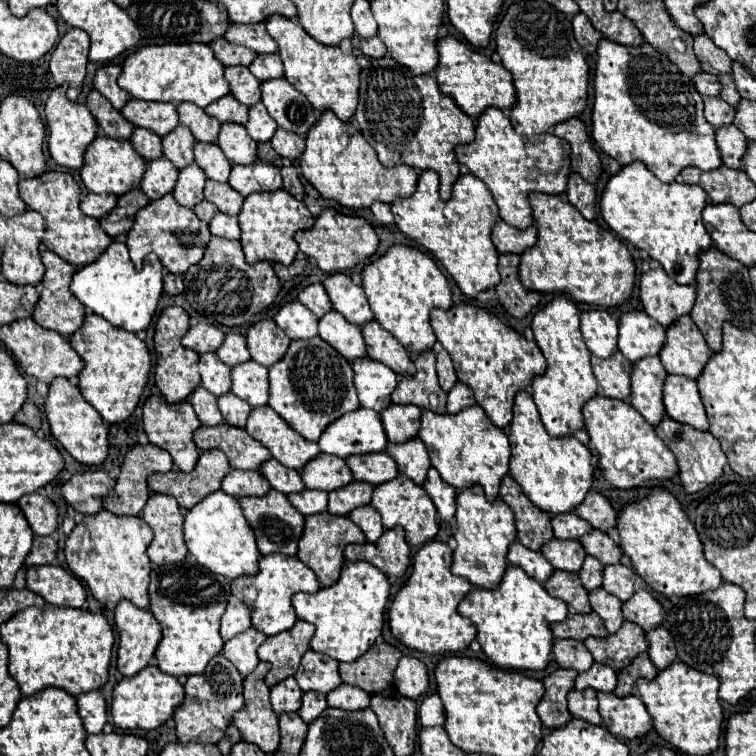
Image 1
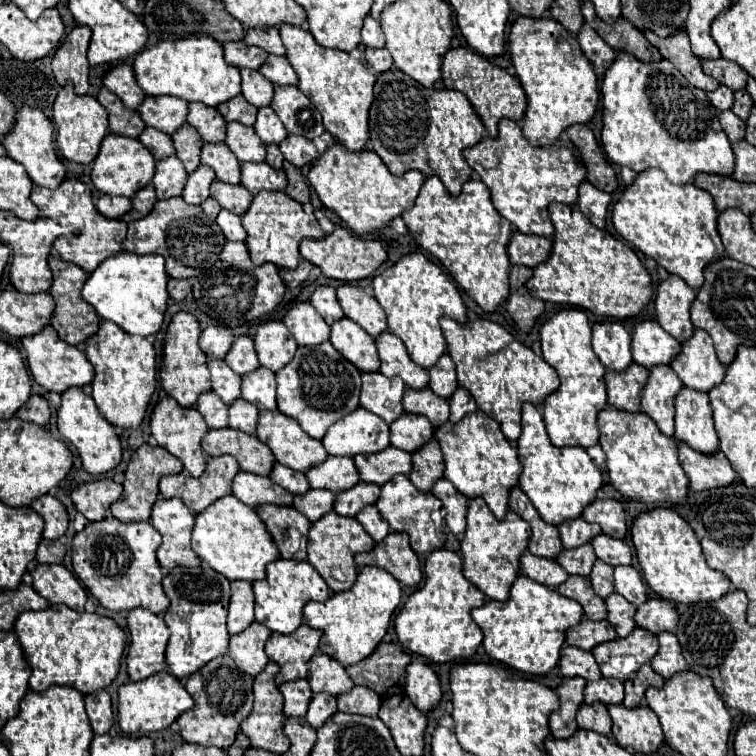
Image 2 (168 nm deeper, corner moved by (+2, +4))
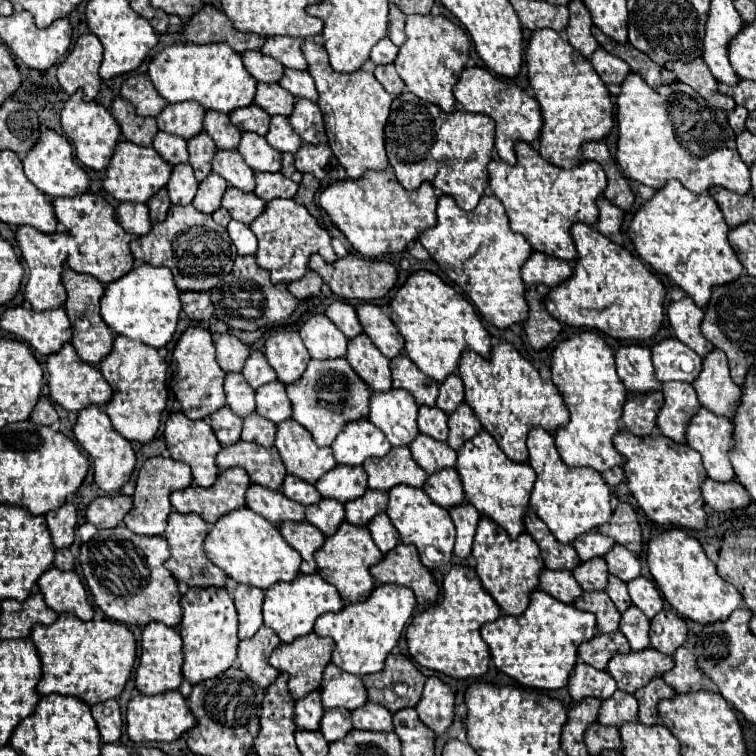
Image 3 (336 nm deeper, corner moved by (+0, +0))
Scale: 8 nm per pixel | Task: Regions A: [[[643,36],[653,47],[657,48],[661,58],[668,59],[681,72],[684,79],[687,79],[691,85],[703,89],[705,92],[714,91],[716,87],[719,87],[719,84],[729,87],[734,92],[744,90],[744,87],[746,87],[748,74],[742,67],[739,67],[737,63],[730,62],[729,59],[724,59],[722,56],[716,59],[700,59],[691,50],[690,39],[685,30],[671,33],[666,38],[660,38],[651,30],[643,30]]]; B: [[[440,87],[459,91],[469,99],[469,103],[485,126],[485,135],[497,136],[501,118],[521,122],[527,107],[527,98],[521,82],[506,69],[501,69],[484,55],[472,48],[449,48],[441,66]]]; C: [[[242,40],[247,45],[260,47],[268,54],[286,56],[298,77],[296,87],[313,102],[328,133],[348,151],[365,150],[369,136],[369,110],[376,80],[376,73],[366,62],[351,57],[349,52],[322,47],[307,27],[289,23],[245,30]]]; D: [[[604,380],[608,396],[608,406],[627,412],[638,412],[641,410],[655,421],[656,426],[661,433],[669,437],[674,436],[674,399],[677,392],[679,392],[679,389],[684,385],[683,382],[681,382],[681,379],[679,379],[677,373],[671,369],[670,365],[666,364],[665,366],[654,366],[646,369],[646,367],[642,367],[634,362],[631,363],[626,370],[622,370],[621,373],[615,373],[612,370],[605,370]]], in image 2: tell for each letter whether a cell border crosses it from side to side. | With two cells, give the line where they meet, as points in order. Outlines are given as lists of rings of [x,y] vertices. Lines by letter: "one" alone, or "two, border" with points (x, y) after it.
A: two, border (700, 59), (702, 69), (719, 83)
B: one
C: two, border (278, 26), (278, 32), (286, 55)
D: two, border (648, 369), (645, 384), (639, 394), (640, 409)

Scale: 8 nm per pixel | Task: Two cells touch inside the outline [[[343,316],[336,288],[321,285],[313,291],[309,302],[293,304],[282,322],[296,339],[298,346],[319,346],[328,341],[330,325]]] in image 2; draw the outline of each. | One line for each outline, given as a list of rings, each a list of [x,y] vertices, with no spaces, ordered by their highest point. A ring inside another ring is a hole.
[[[321,285],[313,291],[309,303],[315,307],[317,313],[323,317],[323,320],[329,325],[342,319],[344,311],[338,303],[336,288],[331,285]]]
[[[309,302],[293,304],[282,322],[296,339],[298,346],[319,346],[329,339],[330,325]]]

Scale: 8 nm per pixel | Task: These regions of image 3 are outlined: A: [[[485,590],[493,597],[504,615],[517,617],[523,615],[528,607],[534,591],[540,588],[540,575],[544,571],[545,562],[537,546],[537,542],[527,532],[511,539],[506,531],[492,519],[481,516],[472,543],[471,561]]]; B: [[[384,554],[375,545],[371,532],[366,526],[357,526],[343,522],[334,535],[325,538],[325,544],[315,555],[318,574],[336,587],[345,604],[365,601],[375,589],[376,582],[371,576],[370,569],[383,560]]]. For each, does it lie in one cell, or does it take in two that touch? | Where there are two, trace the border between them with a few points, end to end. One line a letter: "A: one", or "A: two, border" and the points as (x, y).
A: one
B: one

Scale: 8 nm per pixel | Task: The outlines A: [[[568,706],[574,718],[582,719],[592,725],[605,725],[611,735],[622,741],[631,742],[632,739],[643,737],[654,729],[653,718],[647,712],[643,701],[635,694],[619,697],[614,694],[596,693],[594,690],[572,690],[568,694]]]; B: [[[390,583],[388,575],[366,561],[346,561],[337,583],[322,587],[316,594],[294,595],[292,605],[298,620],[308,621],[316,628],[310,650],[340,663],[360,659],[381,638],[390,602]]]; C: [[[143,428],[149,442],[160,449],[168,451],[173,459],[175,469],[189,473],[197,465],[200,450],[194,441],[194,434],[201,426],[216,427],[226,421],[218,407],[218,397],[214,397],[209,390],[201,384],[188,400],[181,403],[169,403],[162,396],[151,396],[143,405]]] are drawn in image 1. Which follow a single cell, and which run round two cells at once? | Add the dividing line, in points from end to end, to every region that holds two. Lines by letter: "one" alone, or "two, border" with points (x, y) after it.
A: two, border (597, 693), (597, 709), (603, 724)
B: one
C: two, border (188, 400), (187, 402), (202, 425)

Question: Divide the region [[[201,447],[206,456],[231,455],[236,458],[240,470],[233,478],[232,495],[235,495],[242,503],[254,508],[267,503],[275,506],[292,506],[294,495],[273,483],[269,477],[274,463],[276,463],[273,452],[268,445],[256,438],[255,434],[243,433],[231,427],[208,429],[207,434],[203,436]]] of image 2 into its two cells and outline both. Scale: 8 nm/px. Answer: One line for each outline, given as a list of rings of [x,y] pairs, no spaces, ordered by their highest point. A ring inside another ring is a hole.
[[[231,427],[208,429],[201,447],[206,456],[231,455],[236,458],[241,471],[269,476],[276,463],[268,445],[255,434],[243,433]]]
[[[241,470],[233,478],[232,495],[254,508],[267,503],[292,506],[294,499],[292,493],[273,483],[269,476],[254,475]]]

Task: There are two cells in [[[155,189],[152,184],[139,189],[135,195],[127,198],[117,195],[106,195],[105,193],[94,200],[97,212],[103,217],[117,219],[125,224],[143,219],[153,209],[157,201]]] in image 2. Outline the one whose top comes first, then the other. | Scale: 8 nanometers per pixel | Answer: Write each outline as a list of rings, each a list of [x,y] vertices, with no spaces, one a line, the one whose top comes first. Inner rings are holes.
[[[152,184],[143,187],[143,189],[139,189],[139,191],[135,192],[135,195],[132,195],[130,198],[132,202],[131,210],[127,212],[127,214],[119,217],[118,220],[125,224],[131,224],[134,221],[146,217],[158,200]]]
[[[105,193],[94,200],[97,212],[103,217],[109,219],[117,219],[124,214],[127,214],[131,210],[132,202],[131,198],[117,196],[117,195],[106,195]]]

